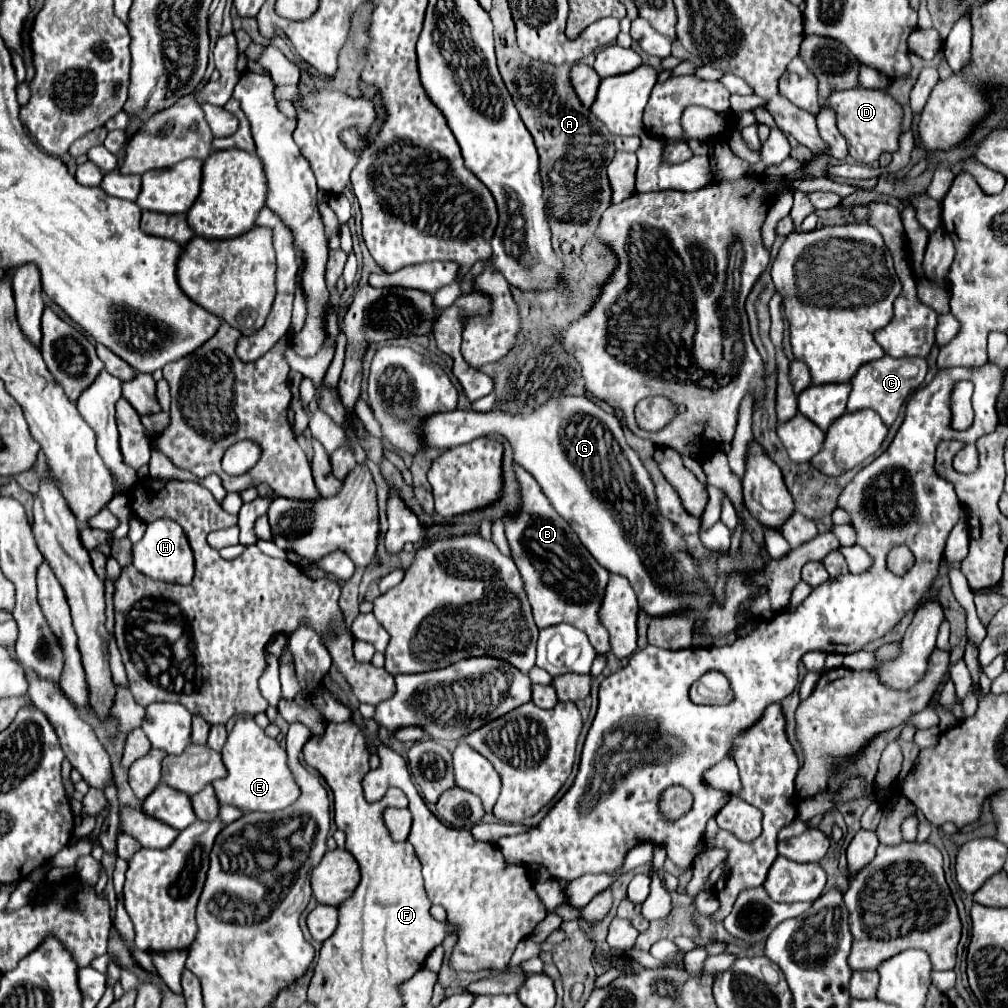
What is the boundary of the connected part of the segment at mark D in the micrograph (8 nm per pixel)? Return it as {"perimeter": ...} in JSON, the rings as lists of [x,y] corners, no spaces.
{"perimeter":[[[856,87],[850,91],[838,91],[838,95],[832,95],[826,103],[834,103],[834,109],[838,111],[838,129],[846,137],[854,161],[872,165],[882,153],[898,151],[898,139],[902,135],[902,105],[886,91]]]}

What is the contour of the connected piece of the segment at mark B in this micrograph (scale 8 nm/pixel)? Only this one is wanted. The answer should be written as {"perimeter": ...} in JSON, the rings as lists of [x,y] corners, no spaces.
{"perimeter":[[[518,465],[516,477],[522,491],[522,509],[518,517],[508,517],[504,525],[514,563],[524,579],[536,625],[544,629],[558,623],[570,623],[588,635],[598,653],[610,653],[610,635],[606,627],[600,625],[598,617],[610,573],[598,567],[598,561],[586,551],[586,547],[582,547],[582,543],[578,543],[570,525],[554,511],[554,507],[550,507],[550,501],[542,495],[538,483],[534,483],[534,479],[530,479],[530,475]]]}

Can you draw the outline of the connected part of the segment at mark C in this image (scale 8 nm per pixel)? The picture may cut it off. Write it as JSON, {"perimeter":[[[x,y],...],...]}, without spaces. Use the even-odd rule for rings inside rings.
{"perimeter":[[[882,357],[876,361],[864,363],[852,379],[852,393],[848,399],[848,411],[852,413],[852,411],[860,411],[860,409],[872,409],[890,427],[896,421],[900,407],[924,381],[926,371],[928,371],[928,365],[926,365],[926,359],[922,359],[922,357],[906,357],[906,359]]]}

